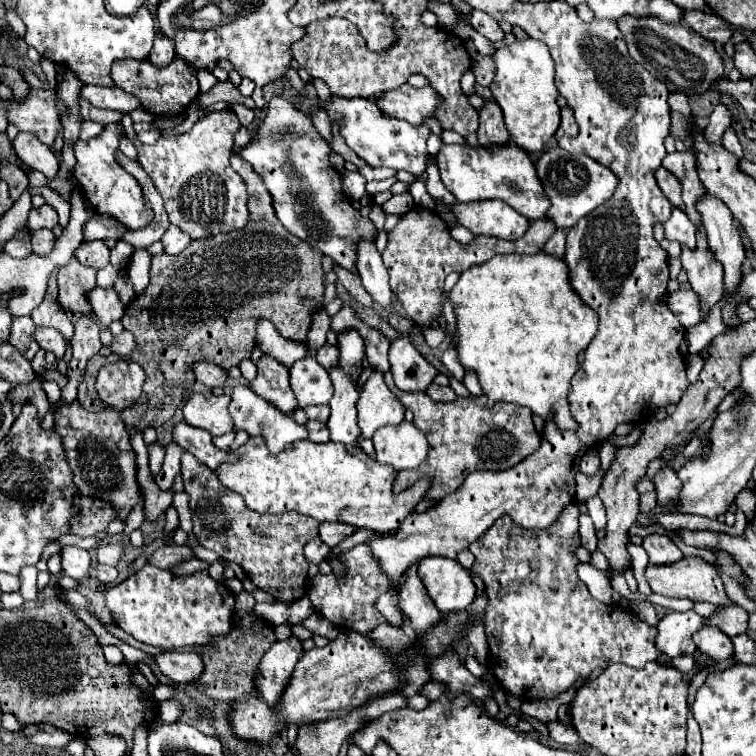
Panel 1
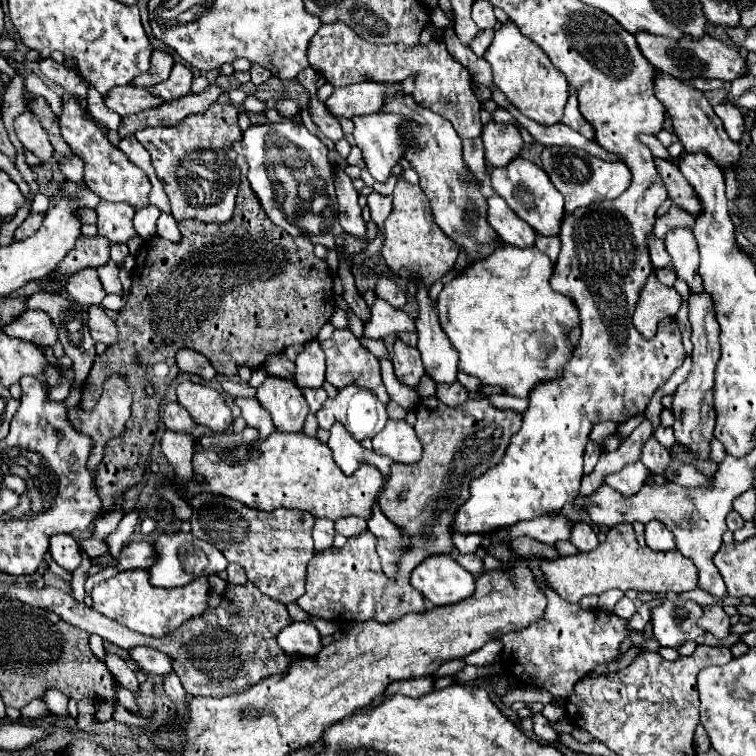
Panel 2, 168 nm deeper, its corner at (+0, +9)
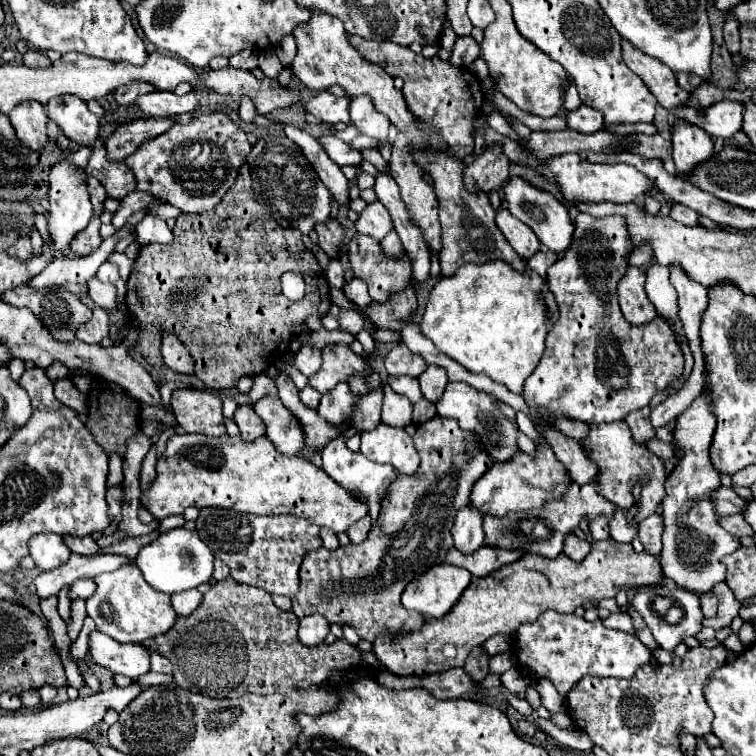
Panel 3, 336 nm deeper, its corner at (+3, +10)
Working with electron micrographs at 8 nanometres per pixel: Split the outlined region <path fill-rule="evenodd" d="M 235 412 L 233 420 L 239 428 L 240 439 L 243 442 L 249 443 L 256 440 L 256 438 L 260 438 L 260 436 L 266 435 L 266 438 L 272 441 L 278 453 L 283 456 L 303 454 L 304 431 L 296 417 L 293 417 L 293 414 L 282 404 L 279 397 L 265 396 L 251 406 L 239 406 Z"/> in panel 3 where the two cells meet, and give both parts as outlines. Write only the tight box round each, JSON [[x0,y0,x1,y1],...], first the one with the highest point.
[[253,396,304,456],[233,405,266,443]]

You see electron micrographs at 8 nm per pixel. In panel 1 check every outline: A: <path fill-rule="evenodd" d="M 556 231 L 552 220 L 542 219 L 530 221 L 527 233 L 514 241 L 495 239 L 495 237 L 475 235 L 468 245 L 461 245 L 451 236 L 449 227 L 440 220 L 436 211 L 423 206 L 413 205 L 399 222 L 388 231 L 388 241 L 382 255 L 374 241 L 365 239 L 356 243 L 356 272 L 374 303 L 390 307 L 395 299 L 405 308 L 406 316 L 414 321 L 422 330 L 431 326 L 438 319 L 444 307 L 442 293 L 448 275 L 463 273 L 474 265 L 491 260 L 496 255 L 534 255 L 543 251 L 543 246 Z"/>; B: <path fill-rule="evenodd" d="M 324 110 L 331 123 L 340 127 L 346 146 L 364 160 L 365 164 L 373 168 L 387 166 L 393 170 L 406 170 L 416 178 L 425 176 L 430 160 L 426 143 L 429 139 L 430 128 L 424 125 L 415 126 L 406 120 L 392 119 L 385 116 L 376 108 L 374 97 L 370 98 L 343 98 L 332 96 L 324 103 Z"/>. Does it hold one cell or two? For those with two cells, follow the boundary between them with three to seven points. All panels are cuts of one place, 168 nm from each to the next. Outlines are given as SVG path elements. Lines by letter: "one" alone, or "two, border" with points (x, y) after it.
A: two, border (382, 255), (382, 263), (389, 277), (389, 287), (395, 298)
B: one

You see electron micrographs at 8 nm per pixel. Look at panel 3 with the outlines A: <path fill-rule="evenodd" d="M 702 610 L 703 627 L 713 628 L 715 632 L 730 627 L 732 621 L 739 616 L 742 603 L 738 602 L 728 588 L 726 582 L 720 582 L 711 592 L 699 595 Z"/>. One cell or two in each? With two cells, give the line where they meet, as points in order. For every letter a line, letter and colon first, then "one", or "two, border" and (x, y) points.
A: two, border (711, 592), (716, 595), (718, 600), (716, 613), (712, 617), (705, 617)

